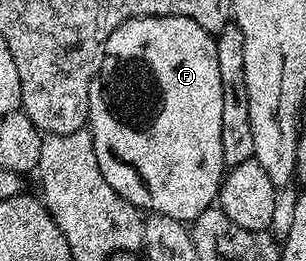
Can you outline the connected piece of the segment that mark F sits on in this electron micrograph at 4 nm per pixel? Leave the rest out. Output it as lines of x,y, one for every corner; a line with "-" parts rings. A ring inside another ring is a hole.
161,16
160,18
134,18
121,28
117,28
105,40
97,69
91,78
89,88
89,104
87,105
87,121
93,136
93,148
97,156
97,168
101,168
101,176
122,198
143,212
164,214
184,224
194,222
201,212
212,209
219,197
219,186
223,182
225,165
222,160
222,90
220,73
217,68
217,48
215,38
201,24
189,20
185,16

